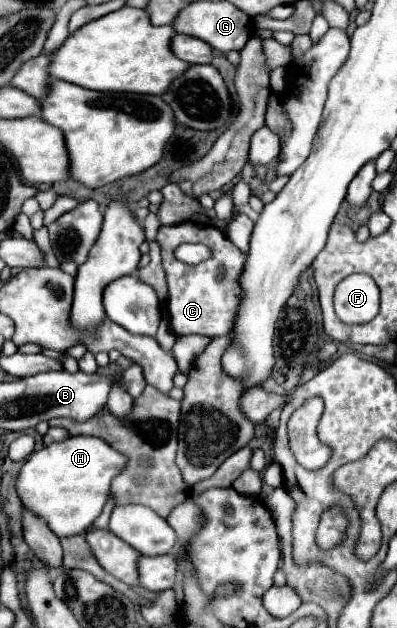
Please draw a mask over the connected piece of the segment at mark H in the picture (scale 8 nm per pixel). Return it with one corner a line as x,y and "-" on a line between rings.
69,436
63,442
55,442
35,454
23,464
17,494
25,508
39,512
49,522
49,528
59,536
83,534
101,514
111,480
127,466
127,456
111,448
107,442
95,436

